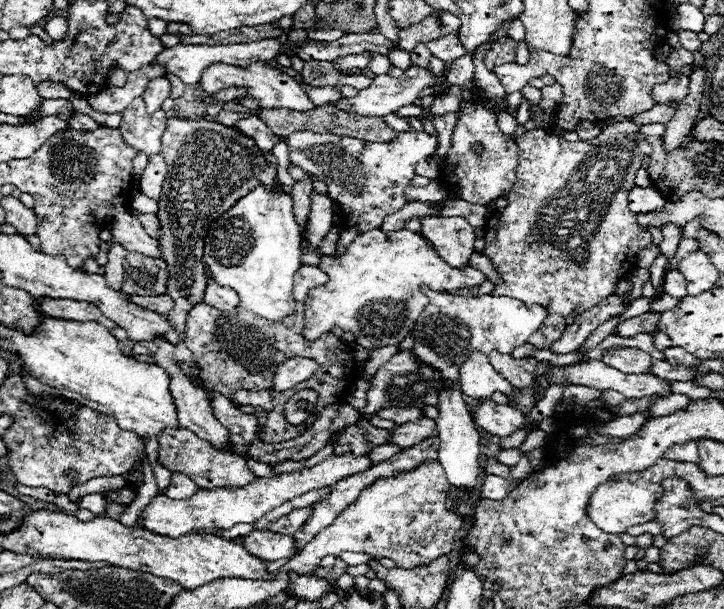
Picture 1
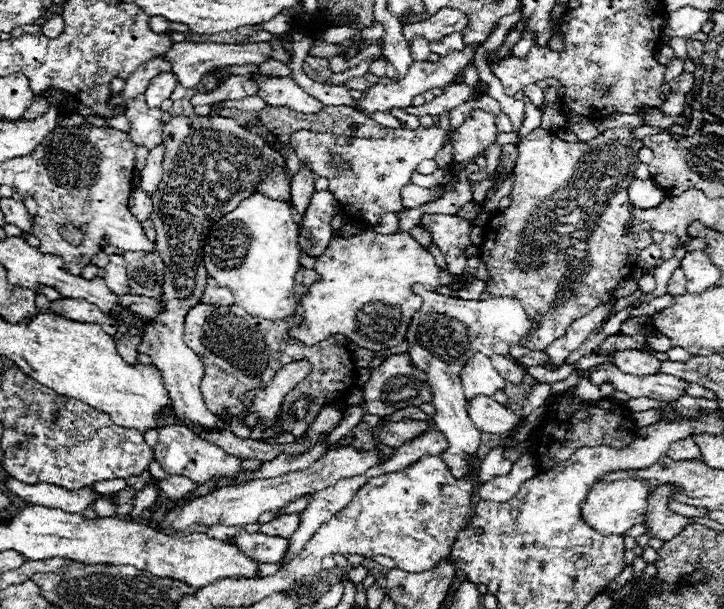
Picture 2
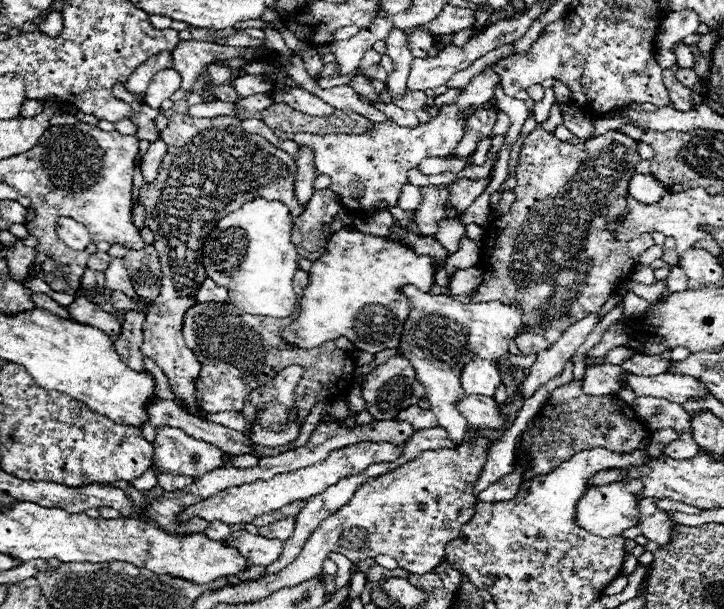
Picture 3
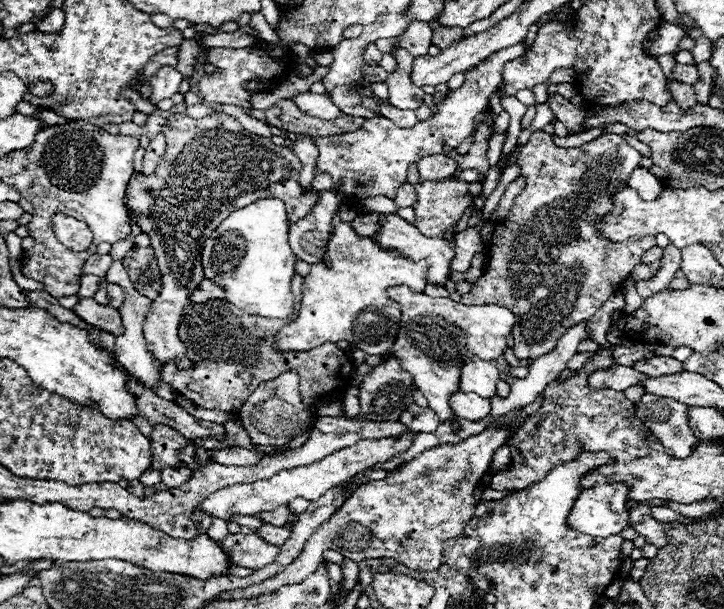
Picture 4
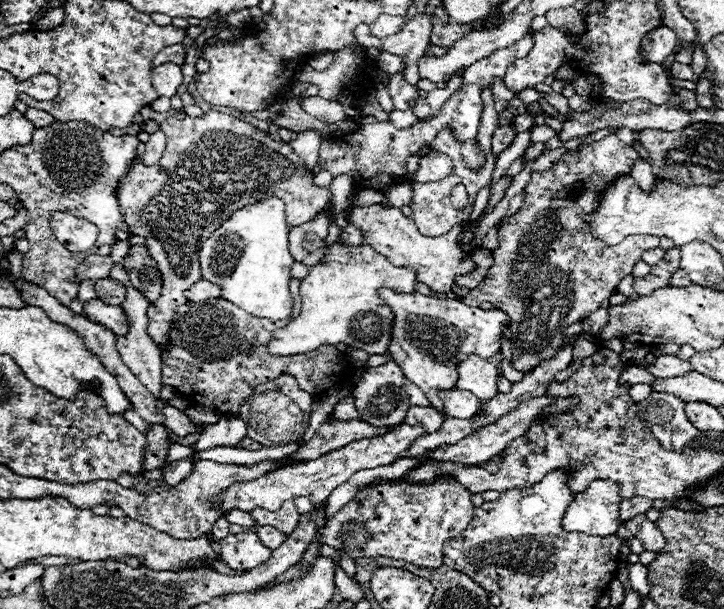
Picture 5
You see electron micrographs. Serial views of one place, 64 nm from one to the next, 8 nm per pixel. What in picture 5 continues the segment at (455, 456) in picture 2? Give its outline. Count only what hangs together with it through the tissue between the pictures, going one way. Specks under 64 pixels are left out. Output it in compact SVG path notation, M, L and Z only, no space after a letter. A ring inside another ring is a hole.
M382 288L378 294L394 310L394 338L388 354L398 362L404 376L424 392L430 406L446 416L438 394L456 388L456 366L464 360L464 354L478 354L484 360L500 354L504 324L510 322L510 316L498 308L472 308L460 300L440 300L420 292L406 294Z

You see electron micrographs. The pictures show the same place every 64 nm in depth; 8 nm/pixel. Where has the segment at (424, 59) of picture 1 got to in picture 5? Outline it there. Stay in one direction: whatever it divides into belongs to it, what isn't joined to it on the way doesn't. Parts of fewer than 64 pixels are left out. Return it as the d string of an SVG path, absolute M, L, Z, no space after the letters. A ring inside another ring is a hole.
M418 14L414 16L410 22L406 22L406 26L394 34L394 36L386 36L380 40L382 50L390 52L390 54L400 54L406 56L408 60L408 68L406 68L406 80L412 80L412 72L418 72L418 64L416 60L420 56L424 56L428 44L430 44L430 34L432 34L432 24L430 24L430 16L426 14Z

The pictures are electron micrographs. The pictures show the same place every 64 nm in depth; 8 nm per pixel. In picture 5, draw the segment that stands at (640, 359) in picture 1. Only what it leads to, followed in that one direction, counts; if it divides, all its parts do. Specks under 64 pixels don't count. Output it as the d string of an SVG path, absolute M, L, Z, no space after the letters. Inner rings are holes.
M666 354L654 358L654 362L646 366L646 370L654 374L654 378L674 378L692 372L692 366L688 360L680 360L676 354Z

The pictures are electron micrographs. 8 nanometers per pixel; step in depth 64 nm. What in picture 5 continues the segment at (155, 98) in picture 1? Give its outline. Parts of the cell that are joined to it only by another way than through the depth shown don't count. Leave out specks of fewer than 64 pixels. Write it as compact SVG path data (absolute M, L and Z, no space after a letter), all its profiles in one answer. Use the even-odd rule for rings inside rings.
M162 64L152 70L152 86L158 96L174 96L182 84L182 70L176 64Z

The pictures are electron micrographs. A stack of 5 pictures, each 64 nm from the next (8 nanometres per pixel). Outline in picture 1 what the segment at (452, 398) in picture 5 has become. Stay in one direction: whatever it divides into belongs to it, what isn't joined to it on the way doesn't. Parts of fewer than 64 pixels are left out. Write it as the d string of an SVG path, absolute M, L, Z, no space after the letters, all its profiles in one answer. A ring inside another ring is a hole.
M482 400L474 414L474 422L478 424L480 430L486 430L488 434L500 438L510 436L528 424L524 412L512 406L498 406L492 400Z

